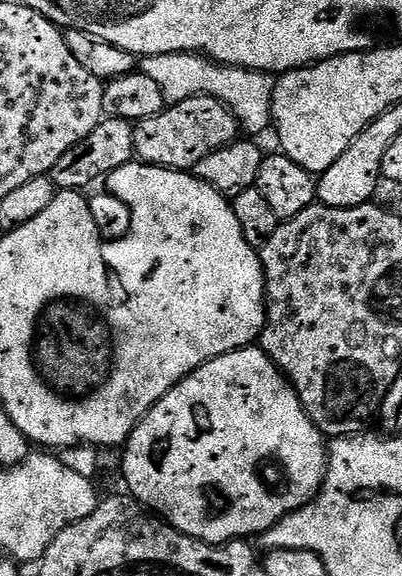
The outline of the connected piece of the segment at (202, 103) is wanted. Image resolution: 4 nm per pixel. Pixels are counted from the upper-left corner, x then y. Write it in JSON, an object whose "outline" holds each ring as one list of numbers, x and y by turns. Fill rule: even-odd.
{"outline":[[196,95,166,106,163,113,135,124,135,155,150,167,192,172,211,153,223,149,238,138,239,124,232,111,210,95]]}

